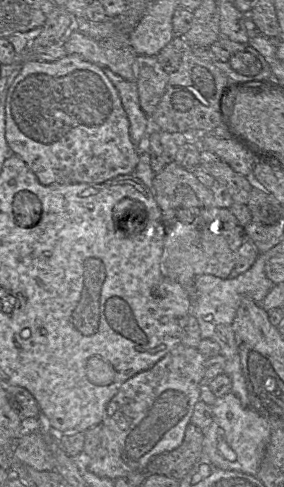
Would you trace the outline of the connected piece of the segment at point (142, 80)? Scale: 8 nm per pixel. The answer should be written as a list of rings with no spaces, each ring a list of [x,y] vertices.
[[[136,55],[135,64],[140,107],[150,117],[165,93],[169,74],[156,56]]]

